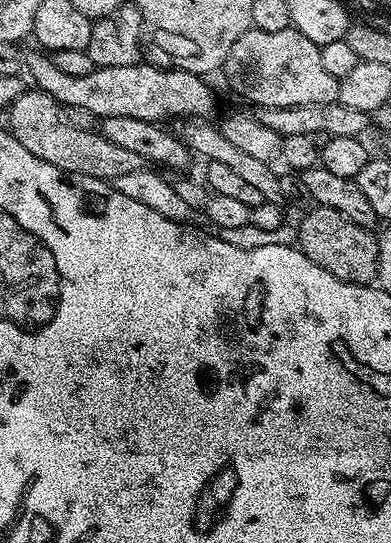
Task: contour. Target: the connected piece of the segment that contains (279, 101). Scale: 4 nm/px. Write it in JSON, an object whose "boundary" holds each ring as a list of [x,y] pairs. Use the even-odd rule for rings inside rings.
{"boundary":[[[292,26],[281,29],[281,33],[246,31],[233,42],[221,75],[241,98],[248,99],[255,107],[317,105],[334,103],[339,98],[339,81],[329,77],[319,47]]]}

